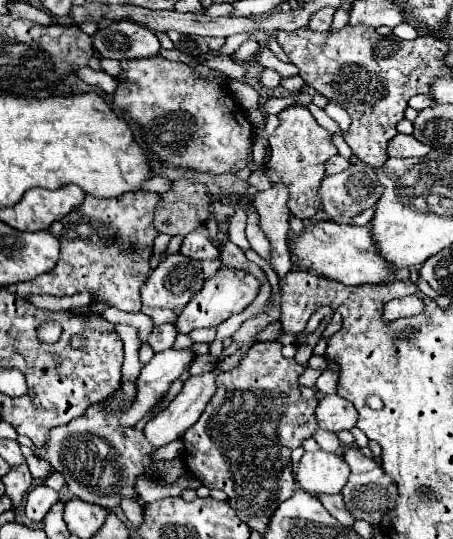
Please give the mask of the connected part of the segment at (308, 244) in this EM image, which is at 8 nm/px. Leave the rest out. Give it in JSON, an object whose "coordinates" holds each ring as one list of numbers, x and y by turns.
{"coordinates":[[318,222,310,228,304,228,304,232,298,236,298,240,294,242,294,250,292,250,298,258,300,264,308,270,316,270,318,274,338,280,346,286,358,286,358,284,386,284,398,278,398,270,394,270,380,254,376,248,376,242,372,240,372,230,368,226,360,228,360,226,352,226,352,224,338,224,338,222]]}

